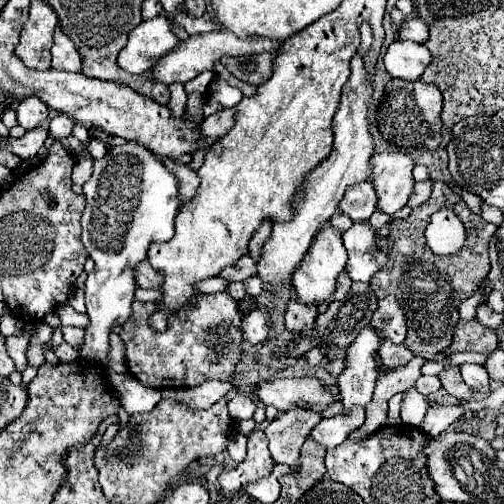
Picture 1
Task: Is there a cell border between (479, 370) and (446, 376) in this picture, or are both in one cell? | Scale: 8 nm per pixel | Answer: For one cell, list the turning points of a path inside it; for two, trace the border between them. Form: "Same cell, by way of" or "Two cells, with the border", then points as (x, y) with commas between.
Two cells, with the border (460, 367), (460, 374), (462, 375), (463, 381), (467, 383), (467, 385), (470, 385), (476, 391), (477, 396)

